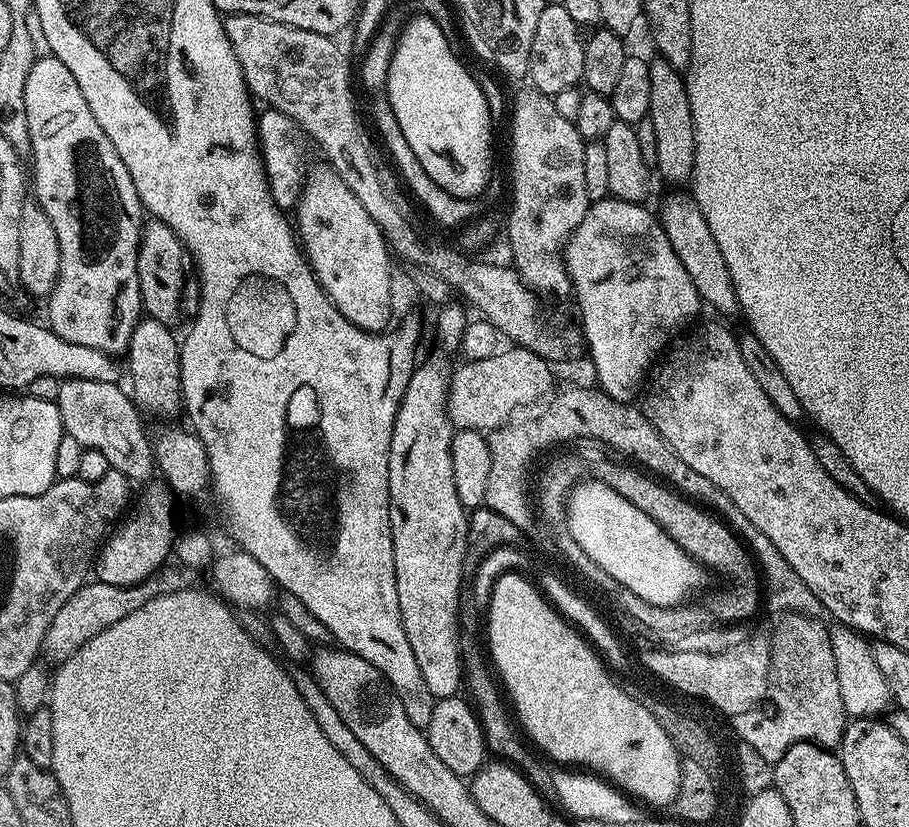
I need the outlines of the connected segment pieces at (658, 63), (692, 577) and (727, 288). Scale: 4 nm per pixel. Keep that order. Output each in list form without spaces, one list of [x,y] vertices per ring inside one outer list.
[[[653,59],[650,70],[650,106],[647,120],[654,122],[654,146],[658,146],[658,158],[654,165],[664,180],[672,184],[691,181],[694,166],[694,118],[690,114],[690,98],[684,85],[681,69],[670,62]]]
[[[581,479],[572,489],[568,496],[567,520],[569,532],[578,546],[621,589],[633,592],[637,601],[675,608],[704,584],[703,564],[684,552],[658,522],[598,479]]]
[[[688,194],[668,196],[664,205],[658,208],[658,219],[666,238],[670,238],[670,246],[674,246],[674,254],[678,254],[678,262],[686,266],[686,274],[690,274],[690,282],[694,282],[694,290],[698,290],[701,301],[724,316],[735,317],[740,303],[730,270],[726,270],[726,258],[722,258],[722,250],[718,250],[718,242],[714,242],[714,234],[710,234],[710,226],[706,226],[706,218],[702,218],[702,210],[698,210],[696,201]]]

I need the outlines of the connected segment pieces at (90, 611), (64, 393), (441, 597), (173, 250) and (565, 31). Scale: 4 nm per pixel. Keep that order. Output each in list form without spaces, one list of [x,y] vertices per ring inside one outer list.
[[[165,567],[156,575],[148,576],[140,584],[129,588],[110,586],[110,582],[102,582],[97,579],[86,582],[77,592],[70,594],[66,606],[62,606],[58,614],[54,614],[54,622],[50,622],[50,628],[46,630],[44,638],[43,659],[45,661],[53,660],[53,665],[59,666],[66,658],[74,655],[79,648],[83,648],[87,640],[109,631],[114,626],[114,622],[122,622],[126,614],[134,614],[134,610],[140,610],[142,606],[146,606],[146,602],[150,602],[156,596],[180,591],[189,583],[188,577],[190,576],[183,567],[173,567]]]
[[[63,379],[59,386],[56,404],[62,415],[65,435],[78,440],[84,448],[96,448],[104,457],[113,472],[122,473],[129,481],[144,482],[155,473],[154,446],[144,430],[143,413],[133,403],[131,395],[120,384],[93,382],[89,379]]]
[[[434,352],[417,363],[414,374],[402,394],[394,430],[390,438],[390,530],[394,546],[394,574],[398,586],[398,606],[402,610],[402,626],[414,650],[422,682],[436,700],[455,696],[462,688],[460,661],[460,575],[468,541],[468,512],[454,488],[452,437],[454,425],[448,417],[448,387],[452,381],[454,363],[444,352]]]
[[[149,219],[140,229],[140,244],[136,255],[136,273],[138,274],[138,290],[140,291],[140,307],[143,315],[150,320],[157,320],[163,324],[171,325],[172,320],[182,316],[182,305],[184,303],[184,260],[186,264],[186,253],[180,239],[160,220]]]
[[[545,3],[534,29],[534,42],[530,42],[530,66],[527,79],[531,87],[548,97],[562,94],[562,90],[575,88],[584,78],[584,42],[580,28],[568,8],[560,4]]]

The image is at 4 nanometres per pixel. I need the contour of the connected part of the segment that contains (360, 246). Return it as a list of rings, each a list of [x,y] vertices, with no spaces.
[[[323,166],[324,168],[316,168],[307,173],[306,179],[304,181],[304,188],[300,191],[300,200],[296,203],[294,209],[294,215],[296,215],[296,220],[294,216],[294,228],[298,233],[299,243],[302,245],[302,251],[308,261],[312,266],[312,273],[318,278],[318,282],[324,288],[324,293],[332,299],[334,306],[344,317],[352,323],[354,326],[358,326],[362,330],[367,332],[375,332],[377,334],[385,331],[389,327],[388,319],[392,316],[392,260],[393,257],[390,255],[390,249],[387,241],[380,228],[375,224],[373,218],[370,218],[367,214],[365,207],[358,202],[358,198],[355,197],[353,193],[350,192],[350,187],[346,186],[342,182],[342,178],[339,177],[335,169],[331,166]]]

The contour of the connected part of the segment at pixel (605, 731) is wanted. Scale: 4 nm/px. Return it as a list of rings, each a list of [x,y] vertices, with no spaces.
[[[512,570],[504,573],[492,588],[491,600],[486,607],[486,644],[490,649],[490,659],[493,665],[502,670],[503,676],[508,676],[510,690],[516,692],[516,704],[526,722],[523,731],[526,733],[527,739],[531,743],[533,740],[537,744],[535,747],[541,753],[545,752],[545,754],[543,753],[545,757],[553,756],[554,759],[560,760],[556,762],[564,766],[583,766],[585,769],[607,778],[621,792],[637,801],[645,800],[648,804],[671,805],[678,794],[678,786],[680,785],[680,756],[676,752],[674,742],[666,734],[666,730],[662,730],[662,726],[654,718],[654,714],[650,714],[648,708],[623,691],[614,679],[613,673],[606,667],[605,661],[590,647],[589,641],[545,599],[540,588],[529,577],[528,581],[526,577],[515,576],[514,573],[515,571]]]

